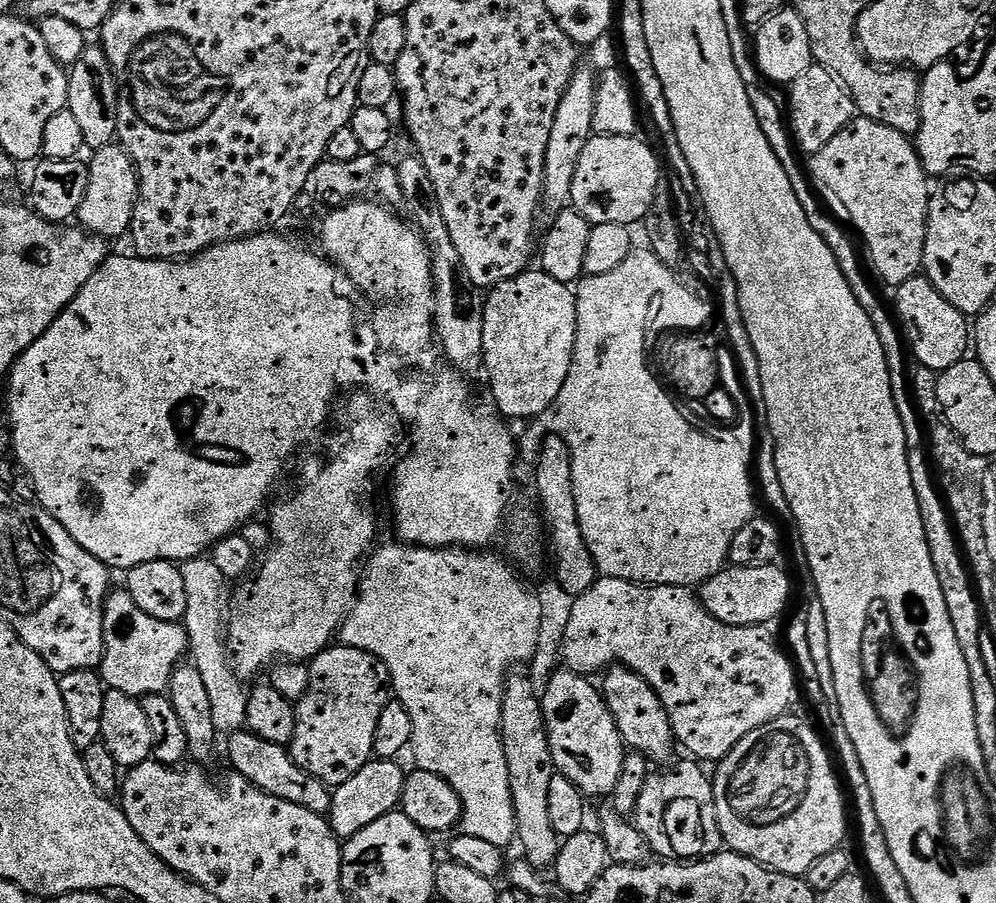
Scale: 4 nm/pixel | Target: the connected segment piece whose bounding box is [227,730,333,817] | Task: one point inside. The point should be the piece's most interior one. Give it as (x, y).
(271, 767)

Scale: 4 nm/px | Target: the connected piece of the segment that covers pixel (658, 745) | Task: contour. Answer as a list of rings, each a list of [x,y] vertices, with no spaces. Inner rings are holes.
[[[613,666],[603,673],[602,695],[614,722],[618,726],[618,734],[625,745],[633,753],[640,753],[649,761],[673,759],[672,744],[677,743],[676,735],[672,732],[672,723],[668,717],[666,706],[654,694],[654,690],[634,670]]]

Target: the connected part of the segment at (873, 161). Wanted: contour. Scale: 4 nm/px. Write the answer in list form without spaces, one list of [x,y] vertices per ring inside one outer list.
[[[853,119],[824,148],[811,157],[812,172],[817,185],[825,184],[836,195],[836,200],[848,211],[854,227],[864,239],[863,251],[866,260],[872,263],[876,276],[891,286],[899,286],[914,278],[924,266],[924,243],[928,225],[928,202],[930,177],[924,171],[920,155],[916,153],[913,141],[905,133],[894,130],[876,120]]]

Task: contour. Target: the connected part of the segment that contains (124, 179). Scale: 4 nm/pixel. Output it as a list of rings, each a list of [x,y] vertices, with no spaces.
[[[119,143],[107,144],[105,148],[95,149],[91,153],[90,167],[88,169],[88,185],[86,198],[82,198],[82,206],[77,210],[75,219],[79,227],[93,236],[113,238],[129,231],[134,218],[134,206],[138,198],[138,174],[128,153],[120,147]]]

